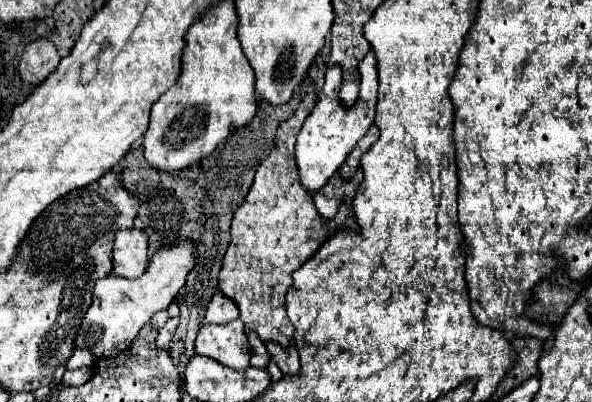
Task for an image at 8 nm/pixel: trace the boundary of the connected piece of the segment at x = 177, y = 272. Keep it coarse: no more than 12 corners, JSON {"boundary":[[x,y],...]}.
{"boundary":[[190,239],[94,283],[76,347],[116,357],[196,267]]}

